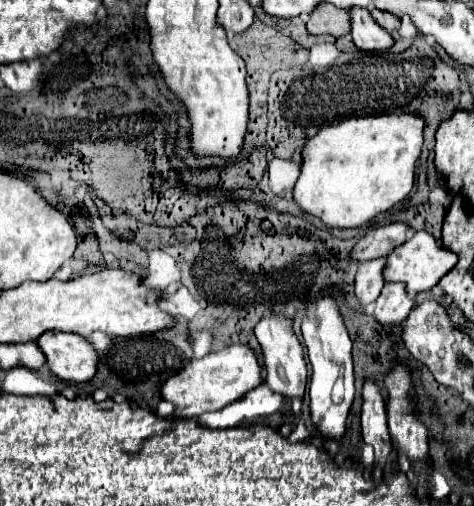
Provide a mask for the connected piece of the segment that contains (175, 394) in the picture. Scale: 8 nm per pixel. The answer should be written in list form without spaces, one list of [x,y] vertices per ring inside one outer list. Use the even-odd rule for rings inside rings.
[[[234,344],[220,352],[210,352],[200,360],[192,360],[182,368],[176,376],[170,376],[160,386],[160,398],[172,402],[176,406],[176,420],[198,418],[204,412],[220,410],[236,400],[240,400],[246,392],[254,390],[264,378],[264,370],[260,368],[254,352],[248,346]]]

